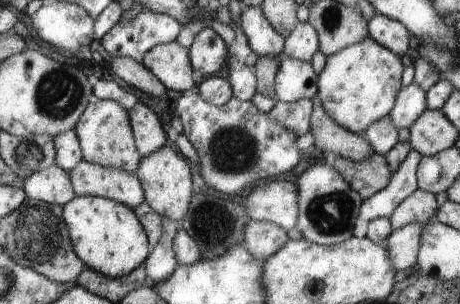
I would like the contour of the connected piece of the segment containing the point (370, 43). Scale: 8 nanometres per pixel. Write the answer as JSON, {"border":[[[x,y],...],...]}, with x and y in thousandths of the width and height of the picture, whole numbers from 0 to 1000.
{"border":[[[800,122],[709,188],[707,220],[687,260],[687,319],[730,408],[785,447],[802,414],[841,385],[857,359],[872,306],[872,240],[876,207],[865,174]]]}

